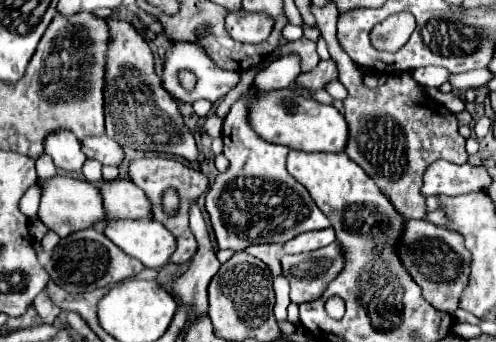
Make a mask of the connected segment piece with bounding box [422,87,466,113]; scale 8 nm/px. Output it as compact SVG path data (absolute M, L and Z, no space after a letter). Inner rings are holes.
M422 87L424 89L424 93L428 95L428 97L432 97L434 101L438 101L438 103L442 103L446 109L450 109L452 113L460 113L460 111L464 111L466 109L466 101L460 97L460 95L456 95L456 93L448 93L448 95L444 95L440 89L428 89L428 87Z

